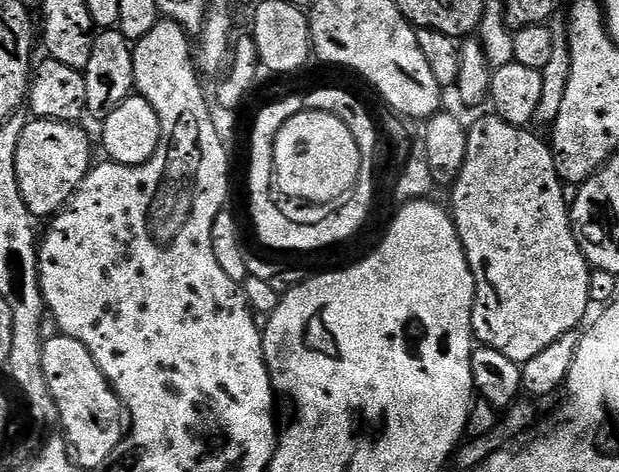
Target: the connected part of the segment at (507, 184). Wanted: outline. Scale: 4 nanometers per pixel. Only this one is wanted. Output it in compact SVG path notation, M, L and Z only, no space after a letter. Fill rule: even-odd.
M494 114L470 125L465 166L450 189L449 211L475 279L471 331L482 347L498 350L520 366L527 364L529 358L537 358L537 354L549 354L549 350L564 347L573 336L582 337L593 320L592 273L575 241L569 196L563 193L563 187L565 181L559 174L550 139L542 140L531 130L513 126Z

